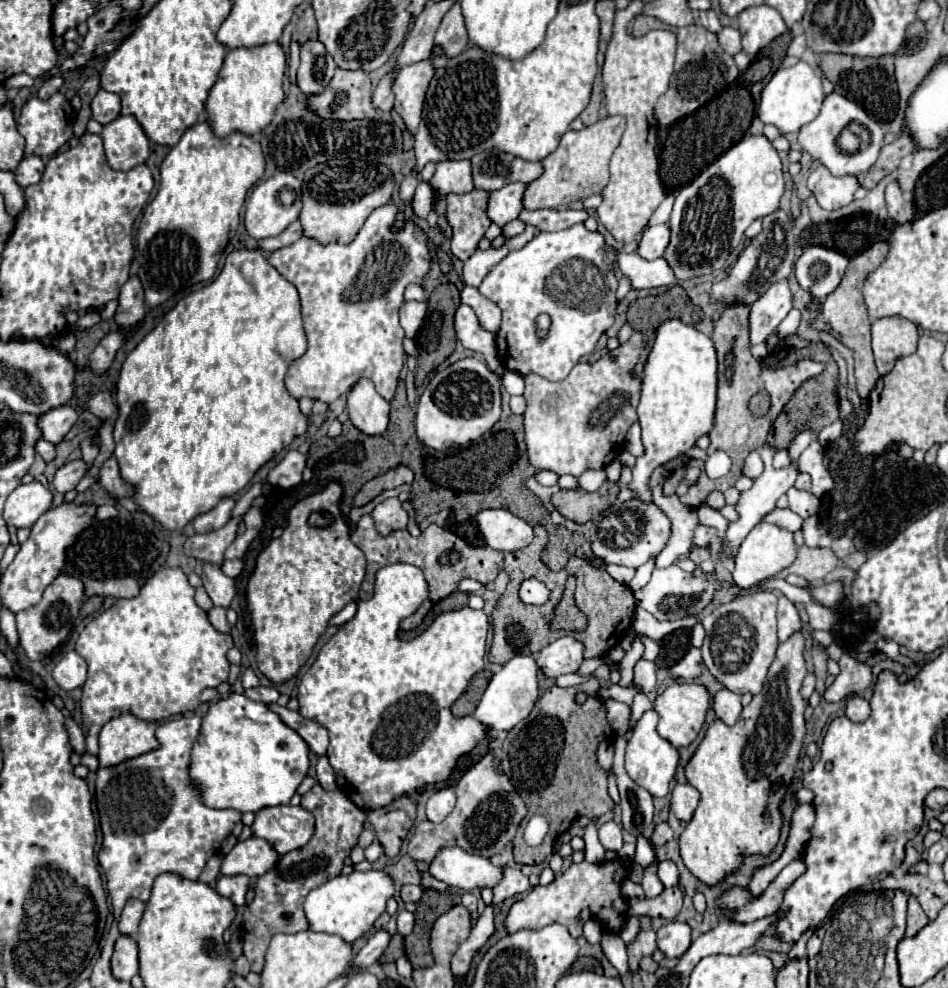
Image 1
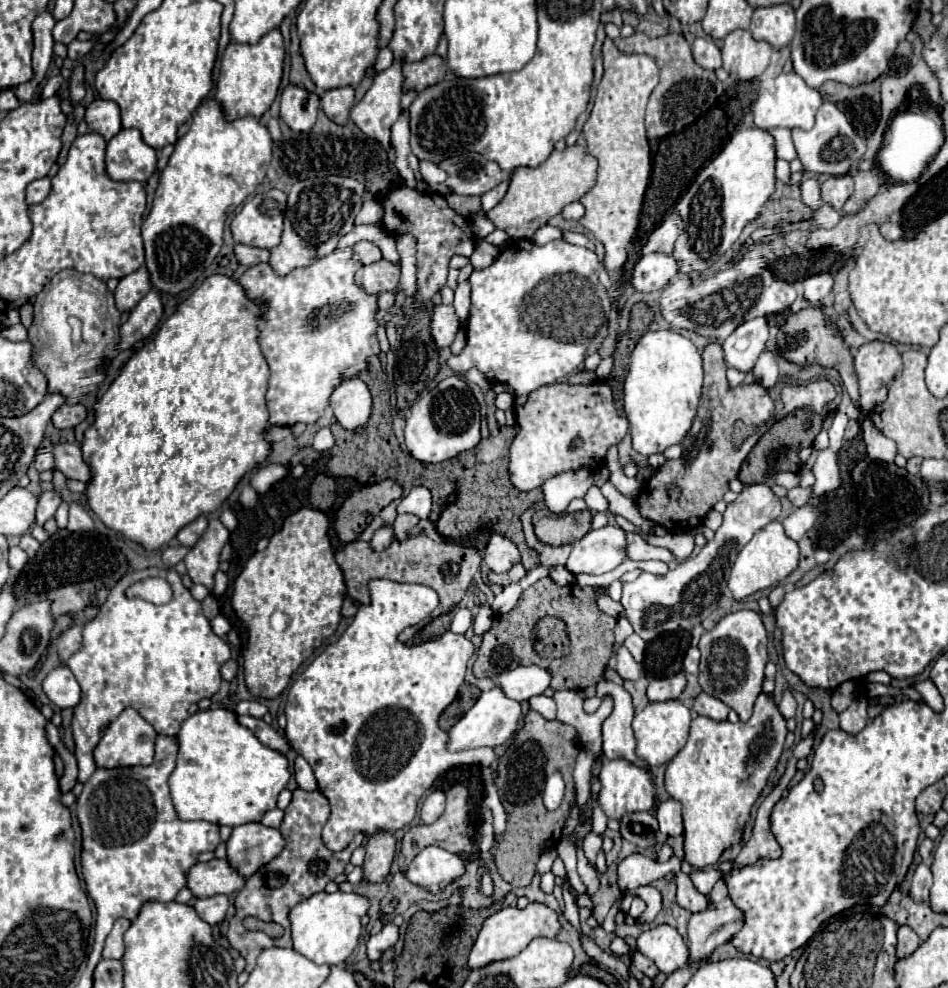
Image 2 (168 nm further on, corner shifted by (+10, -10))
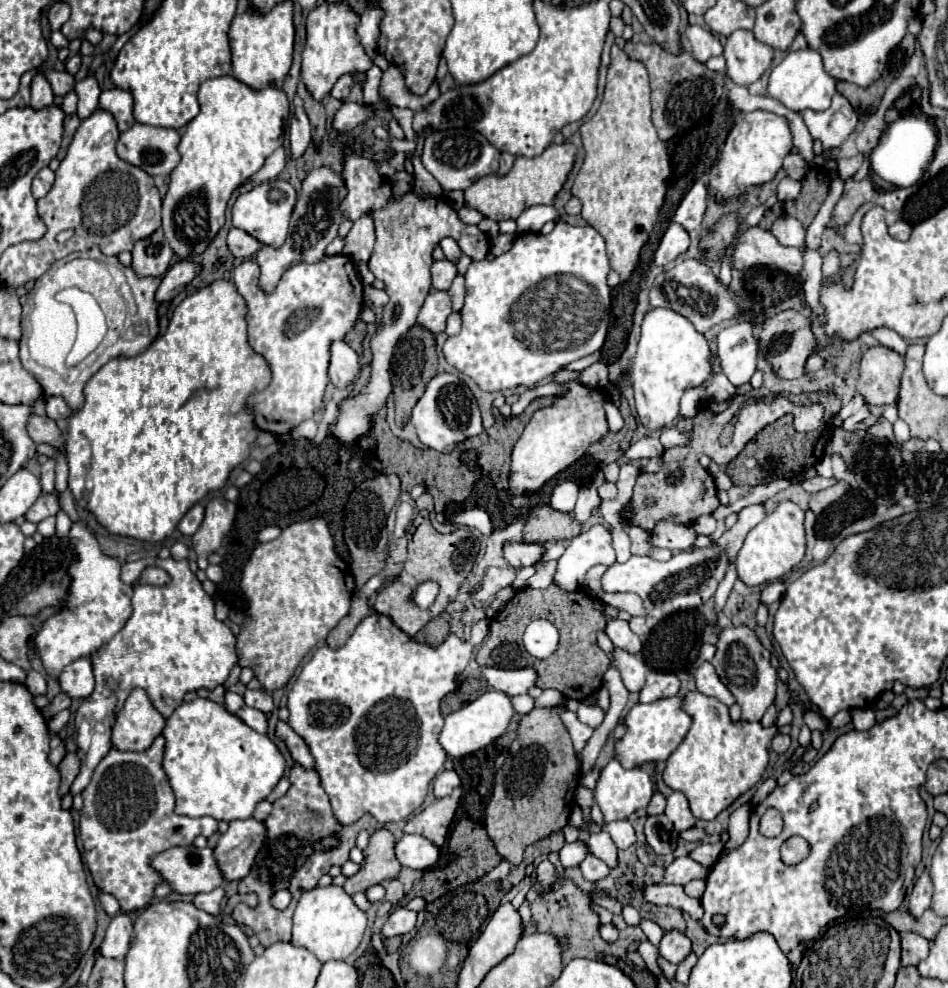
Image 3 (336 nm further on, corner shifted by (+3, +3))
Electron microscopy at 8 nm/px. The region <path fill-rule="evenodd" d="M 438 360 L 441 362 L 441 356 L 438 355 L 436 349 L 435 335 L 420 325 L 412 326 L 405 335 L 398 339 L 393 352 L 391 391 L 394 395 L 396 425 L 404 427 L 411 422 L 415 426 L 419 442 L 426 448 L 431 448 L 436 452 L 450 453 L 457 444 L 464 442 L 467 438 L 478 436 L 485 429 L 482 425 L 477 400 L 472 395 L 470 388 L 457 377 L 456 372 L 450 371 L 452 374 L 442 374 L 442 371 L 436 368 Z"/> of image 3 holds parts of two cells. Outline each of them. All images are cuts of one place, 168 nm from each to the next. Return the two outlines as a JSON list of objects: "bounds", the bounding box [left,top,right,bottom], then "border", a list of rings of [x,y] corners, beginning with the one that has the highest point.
[{"bounds":[391,325,441,427],"border":[[[415,325],[398,339],[391,359],[391,391],[394,395],[395,421],[398,427],[404,427],[410,422],[412,410],[418,399],[424,395],[426,385],[439,372],[439,368],[436,368],[438,360],[441,362],[435,335],[428,329]]]},{"bounds":[410,371,485,453],"border":[[[439,371],[424,391],[424,395],[418,399],[411,414],[410,422],[415,426],[419,442],[426,448],[436,452],[450,453],[453,447],[481,434],[485,429],[482,425],[481,413],[476,398],[470,388],[457,377],[456,372],[442,374]]]}]

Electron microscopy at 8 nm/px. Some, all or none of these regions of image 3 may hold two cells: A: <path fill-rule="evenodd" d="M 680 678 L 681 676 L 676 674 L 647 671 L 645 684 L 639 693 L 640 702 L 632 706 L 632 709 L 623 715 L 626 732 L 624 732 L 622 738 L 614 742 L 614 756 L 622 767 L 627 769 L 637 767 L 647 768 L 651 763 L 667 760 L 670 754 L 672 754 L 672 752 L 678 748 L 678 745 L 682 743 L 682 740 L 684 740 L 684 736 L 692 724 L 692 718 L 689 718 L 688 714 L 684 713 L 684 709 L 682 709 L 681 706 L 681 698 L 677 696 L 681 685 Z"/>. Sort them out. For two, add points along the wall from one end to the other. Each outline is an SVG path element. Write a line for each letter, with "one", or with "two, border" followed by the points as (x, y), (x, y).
A: two, border (676, 696), (663, 697), (649, 703), (639, 703)

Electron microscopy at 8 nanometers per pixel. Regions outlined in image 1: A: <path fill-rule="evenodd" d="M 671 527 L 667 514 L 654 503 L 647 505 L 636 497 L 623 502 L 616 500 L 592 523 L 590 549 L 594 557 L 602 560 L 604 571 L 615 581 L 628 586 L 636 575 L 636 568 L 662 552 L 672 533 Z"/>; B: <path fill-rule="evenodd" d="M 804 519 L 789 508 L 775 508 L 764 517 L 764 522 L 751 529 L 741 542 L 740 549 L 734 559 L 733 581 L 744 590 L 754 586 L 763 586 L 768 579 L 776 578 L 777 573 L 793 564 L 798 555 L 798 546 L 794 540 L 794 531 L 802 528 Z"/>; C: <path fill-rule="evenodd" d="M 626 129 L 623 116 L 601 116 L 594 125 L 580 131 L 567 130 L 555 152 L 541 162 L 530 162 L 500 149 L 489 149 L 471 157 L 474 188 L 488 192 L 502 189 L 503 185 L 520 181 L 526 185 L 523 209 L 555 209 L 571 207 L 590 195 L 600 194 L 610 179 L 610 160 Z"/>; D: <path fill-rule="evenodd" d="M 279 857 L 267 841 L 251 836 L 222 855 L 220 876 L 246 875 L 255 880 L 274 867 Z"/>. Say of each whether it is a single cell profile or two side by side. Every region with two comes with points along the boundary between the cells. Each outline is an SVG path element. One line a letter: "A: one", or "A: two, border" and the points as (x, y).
A: two, border (603, 563), (623, 564), (635, 570)
B: two, border (764, 522), (768, 521), (779, 524), (793, 532)
C: two, border (541, 162), (541, 174), (526, 185)
D: one

